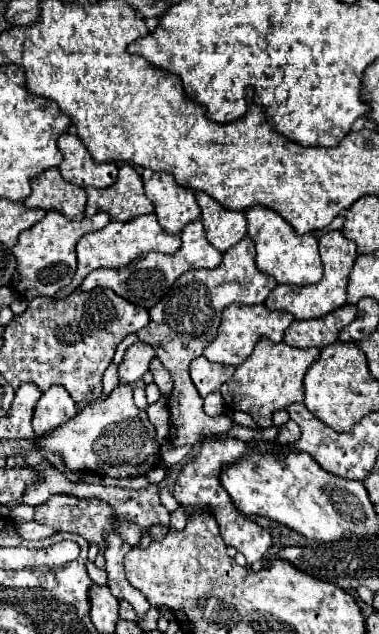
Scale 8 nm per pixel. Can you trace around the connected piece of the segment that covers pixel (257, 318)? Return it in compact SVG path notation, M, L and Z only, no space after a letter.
M257 304L257 306L227 306L223 310L223 320L219 326L219 334L215 338L213 344L209 344L205 348L205 358L217 364L231 364L231 366L239 366L247 360L247 356L251 354L251 350L255 348L259 338L269 338L271 342L281 342L283 340L283 332L285 328L293 322L293 314L289 312L273 312L269 310L265 304Z

